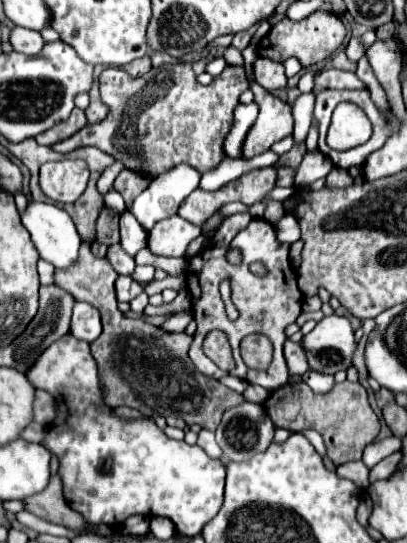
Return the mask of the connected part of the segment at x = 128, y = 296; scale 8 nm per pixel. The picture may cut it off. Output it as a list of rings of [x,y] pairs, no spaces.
[[[119,276],[115,282],[115,294],[119,302],[131,302],[135,296],[139,296],[139,292],[143,292],[141,284],[131,280],[129,276]]]

